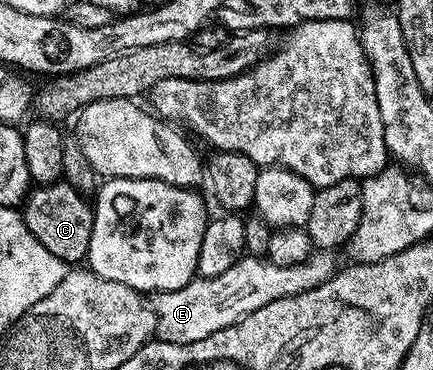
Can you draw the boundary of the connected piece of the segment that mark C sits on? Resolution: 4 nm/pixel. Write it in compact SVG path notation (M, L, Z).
M65 180L52 185L38 185L23 202L25 225L51 255L66 263L81 263L89 256L93 230L93 205L88 196L75 191Z

